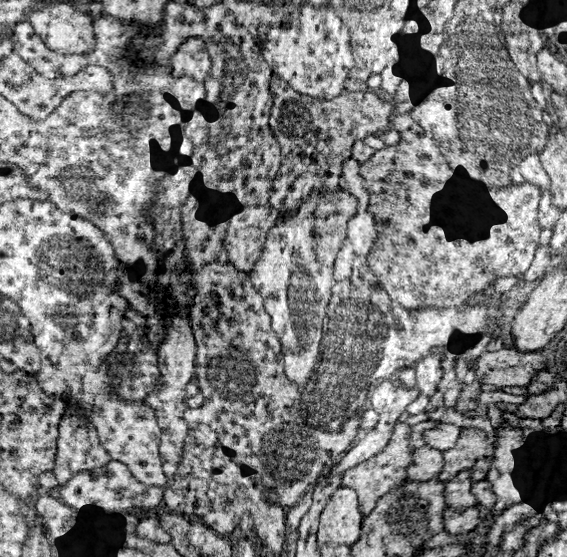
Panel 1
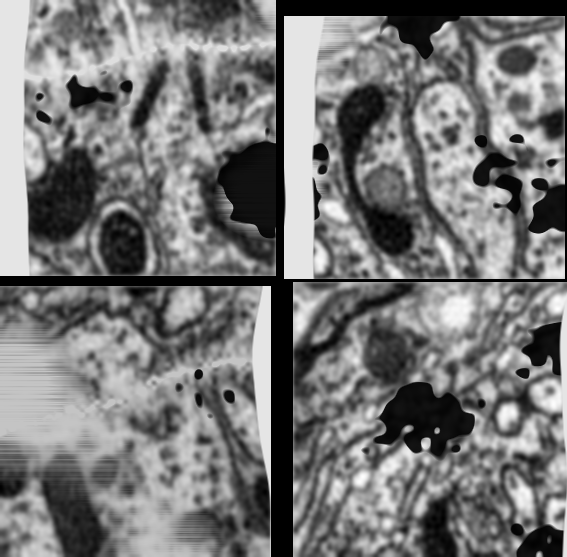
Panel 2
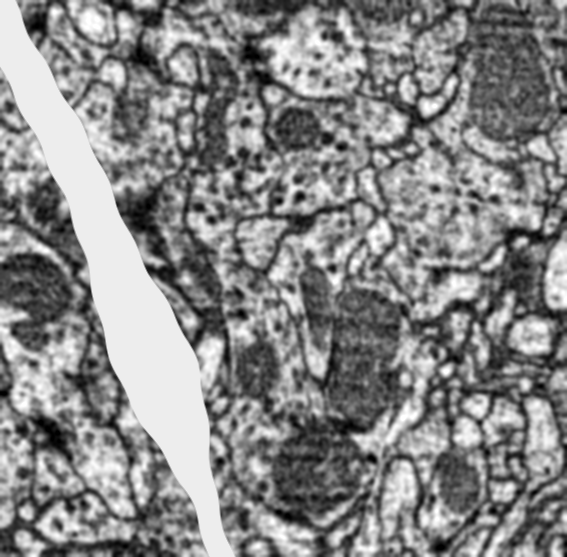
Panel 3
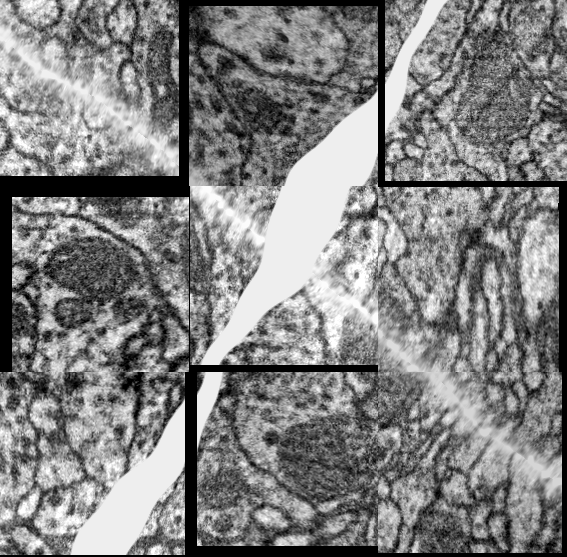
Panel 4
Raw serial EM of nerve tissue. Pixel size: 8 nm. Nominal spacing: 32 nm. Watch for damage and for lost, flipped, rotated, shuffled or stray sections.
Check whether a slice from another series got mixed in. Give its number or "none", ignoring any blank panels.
2

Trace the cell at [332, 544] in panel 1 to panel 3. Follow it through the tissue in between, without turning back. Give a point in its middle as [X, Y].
[402, 490]

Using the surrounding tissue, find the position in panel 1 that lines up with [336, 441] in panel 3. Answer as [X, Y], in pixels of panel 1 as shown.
[303, 436]

